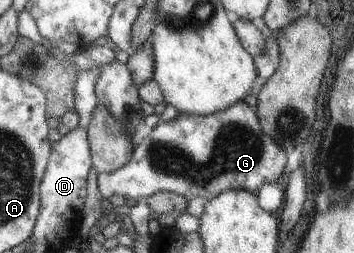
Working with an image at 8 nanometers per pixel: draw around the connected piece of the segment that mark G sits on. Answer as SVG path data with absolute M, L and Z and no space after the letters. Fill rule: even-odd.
M240 101L220 112L206 115L180 112L173 120L159 122L152 132L136 148L134 147L130 160L114 172L99 173L97 184L103 198L120 194L131 204L160 191L182 195L187 201L196 196L210 200L225 190L256 192L264 182L276 183L284 170L284 164L284 148L263 130L259 114L245 101Z

